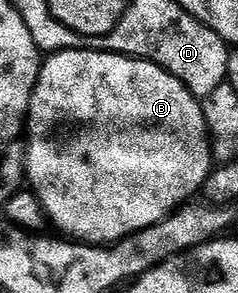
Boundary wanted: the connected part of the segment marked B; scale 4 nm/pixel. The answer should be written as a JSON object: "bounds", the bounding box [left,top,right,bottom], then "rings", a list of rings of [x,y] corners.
{"bounds":[26,49,214,245],"rings":[[[77,49],[75,51],[57,51],[49,54],[41,62],[40,76],[30,101],[30,109],[26,120],[26,150],[28,152],[27,186],[38,197],[44,207],[44,214],[57,227],[57,232],[83,241],[89,245],[111,245],[125,239],[127,235],[138,233],[155,223],[161,223],[177,209],[189,202],[191,195],[199,196],[208,176],[214,170],[212,153],[213,140],[210,138],[208,122],[204,116],[201,100],[186,89],[186,85],[178,77],[174,77],[157,63],[149,59],[134,59],[131,55],[117,55],[110,51],[93,51]]]}

